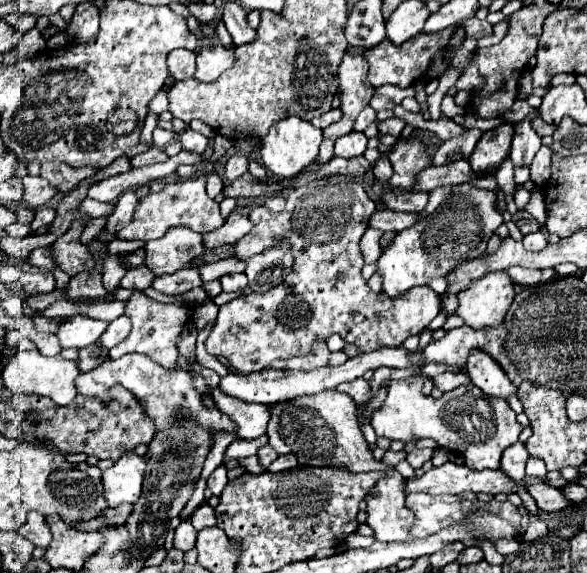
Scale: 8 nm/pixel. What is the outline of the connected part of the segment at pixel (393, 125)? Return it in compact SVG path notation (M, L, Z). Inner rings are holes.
M388 118L384 122L378 122L380 134L392 134L396 138L400 138L400 132L404 130L404 126L406 126L406 122L400 118Z

